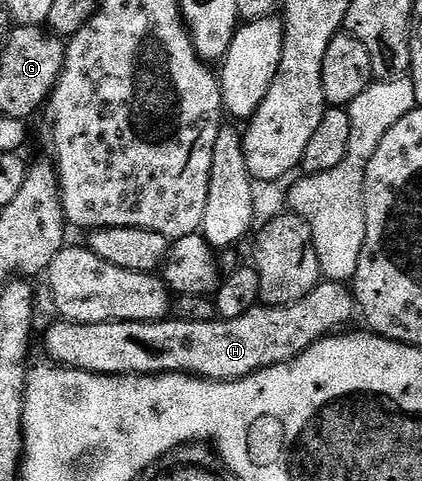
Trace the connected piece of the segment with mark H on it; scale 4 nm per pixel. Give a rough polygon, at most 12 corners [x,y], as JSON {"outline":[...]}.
{"outline":[[323,280],[224,321],[55,320],[53,364],[239,381],[356,317]]}

